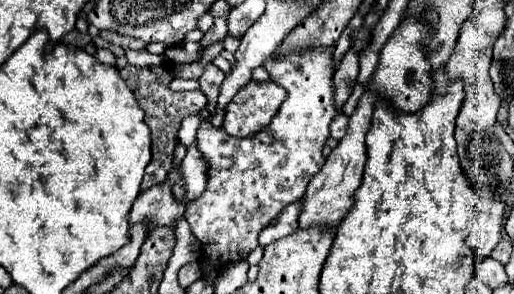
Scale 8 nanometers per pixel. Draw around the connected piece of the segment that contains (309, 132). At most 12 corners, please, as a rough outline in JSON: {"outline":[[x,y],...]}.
{"outline":[[333,48],[267,58],[287,90],[259,134],[203,120],[185,220],[215,272],[325,164]]}

